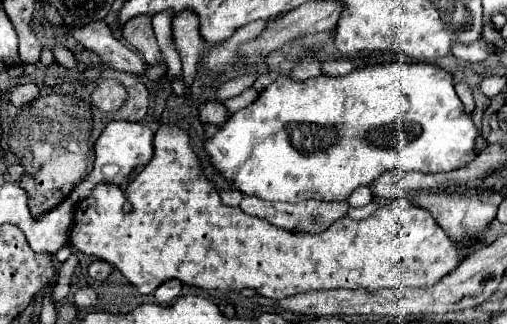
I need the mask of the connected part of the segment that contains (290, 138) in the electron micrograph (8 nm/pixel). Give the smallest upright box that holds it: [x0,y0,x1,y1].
[205,62,479,202]

